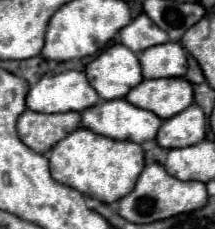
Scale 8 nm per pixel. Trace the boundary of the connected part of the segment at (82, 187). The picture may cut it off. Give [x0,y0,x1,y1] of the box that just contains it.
[48,128,144,204]

